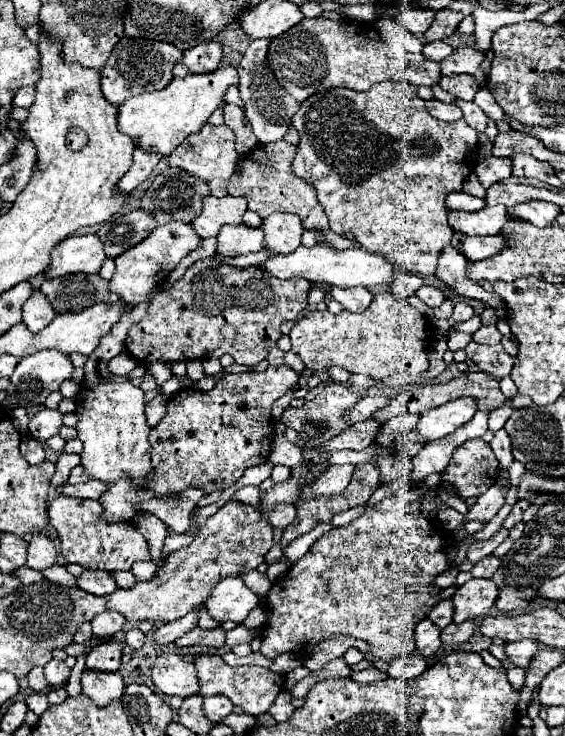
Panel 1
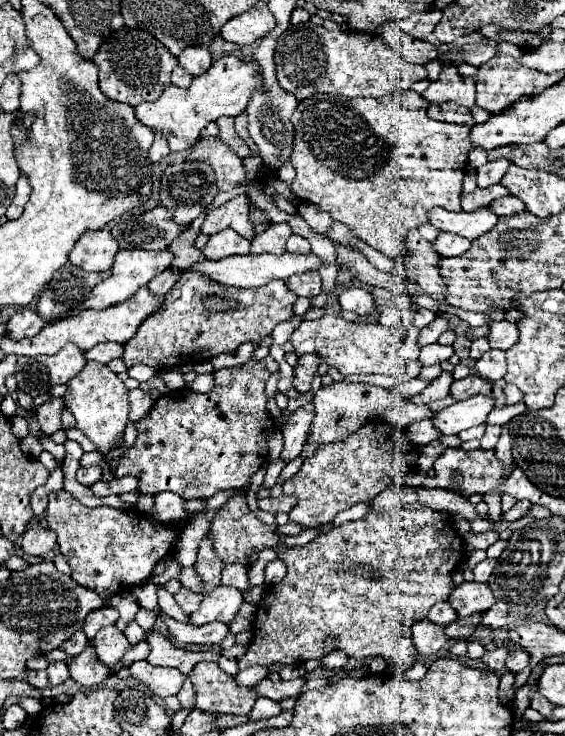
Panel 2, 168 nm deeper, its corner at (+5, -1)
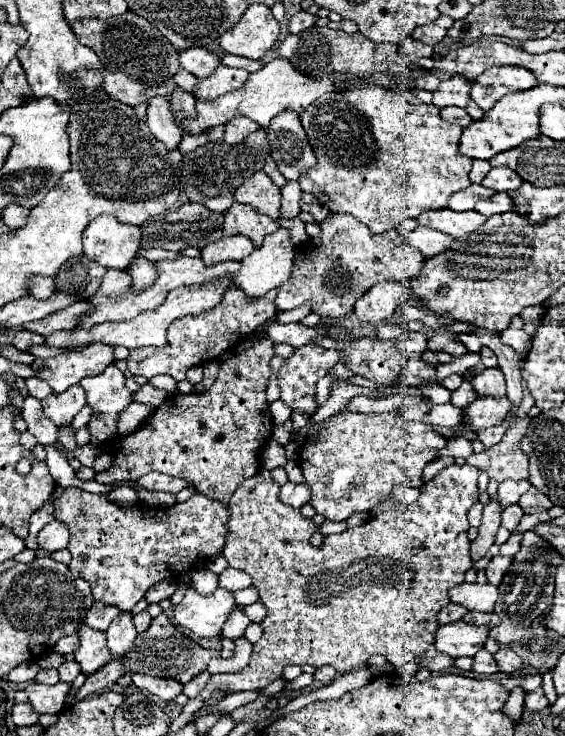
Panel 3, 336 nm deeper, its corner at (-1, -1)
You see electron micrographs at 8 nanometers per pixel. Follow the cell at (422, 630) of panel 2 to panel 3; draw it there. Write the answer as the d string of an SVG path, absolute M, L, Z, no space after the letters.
M458 621L440 625L436 629L434 647L452 657L462 657L462 655L474 657L474 653L484 645L486 637L488 637L488 627L476 627Z

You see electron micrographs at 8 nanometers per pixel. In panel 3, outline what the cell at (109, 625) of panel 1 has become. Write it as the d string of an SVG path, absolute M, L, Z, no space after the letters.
M94 603L84 619L84 623L92 629L98 629L98 631L106 631L108 625L120 615L122 611L116 609L114 605L100 605L100 603Z

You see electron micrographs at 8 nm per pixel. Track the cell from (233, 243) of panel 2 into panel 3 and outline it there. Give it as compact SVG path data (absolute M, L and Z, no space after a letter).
M232 235L232 237L222 237L220 241L206 245L202 249L202 259L206 265L212 263L222 263L222 261L242 261L246 255L250 255L254 249L252 241L244 235Z

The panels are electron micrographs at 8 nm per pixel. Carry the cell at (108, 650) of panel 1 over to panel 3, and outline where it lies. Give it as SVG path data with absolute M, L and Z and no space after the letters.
M122 613L120 617L116 617L108 631L108 649L114 657L122 657L128 653L128 649L132 649L134 639L136 639L136 627L132 623L132 615L130 613Z

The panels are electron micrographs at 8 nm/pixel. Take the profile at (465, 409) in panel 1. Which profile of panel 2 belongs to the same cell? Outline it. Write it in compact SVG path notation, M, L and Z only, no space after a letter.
M474 395L470 399L458 401L442 409L440 413L436 413L432 421L444 435L458 435L464 429L486 423L486 417L492 411L492 407L494 407L494 401L490 397Z

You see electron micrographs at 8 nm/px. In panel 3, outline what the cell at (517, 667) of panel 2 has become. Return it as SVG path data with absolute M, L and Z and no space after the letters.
M500 647L500 651L498 651L494 657L496 657L496 661L498 661L500 671L506 673L506 675L518 673L518 671L524 667L522 659L520 659L512 649L508 649L508 647Z

